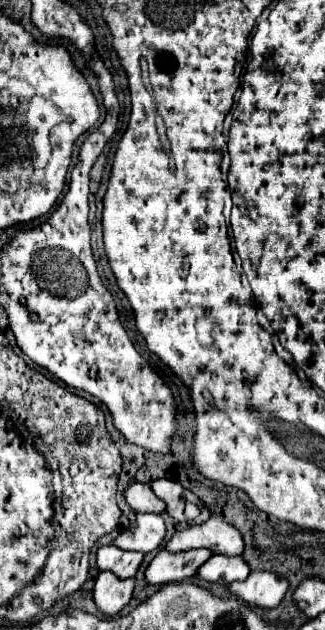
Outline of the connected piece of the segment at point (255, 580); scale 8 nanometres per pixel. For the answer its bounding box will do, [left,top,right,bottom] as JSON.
[230,570,290,608]

